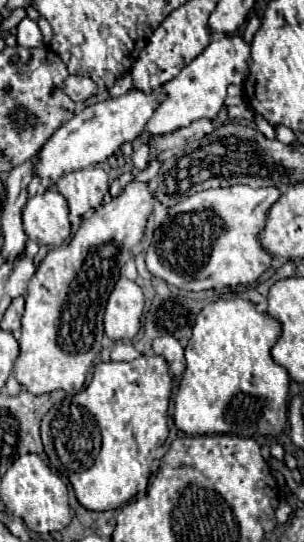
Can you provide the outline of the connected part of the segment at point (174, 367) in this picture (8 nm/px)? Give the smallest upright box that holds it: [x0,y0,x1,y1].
[153,336,185,376]

